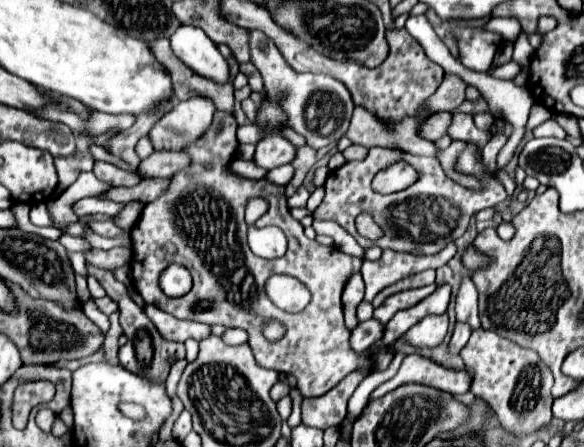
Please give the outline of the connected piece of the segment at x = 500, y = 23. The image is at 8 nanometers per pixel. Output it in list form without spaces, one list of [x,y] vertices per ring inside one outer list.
[[[491,18],[485,26],[493,32],[501,32],[501,36],[505,40],[511,40],[511,42],[515,42],[519,38],[519,34],[523,32],[521,24],[517,20],[511,20],[511,18]]]

